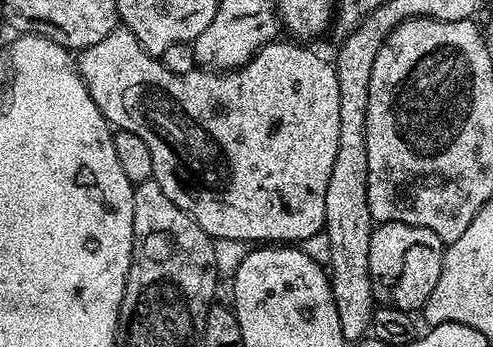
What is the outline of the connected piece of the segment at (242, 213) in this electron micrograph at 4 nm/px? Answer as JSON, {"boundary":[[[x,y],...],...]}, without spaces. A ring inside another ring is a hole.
{"boundary":[[[118,26],[113,32],[106,34],[106,38],[102,38],[100,42],[94,42],[89,48],[79,49],[78,55],[75,57],[74,63],[76,70],[80,73],[80,77],[86,86],[86,90],[90,94],[90,98],[94,98],[94,106],[98,106],[98,110],[103,114],[104,119],[108,121],[113,129],[121,132],[129,132],[138,138],[142,138],[142,142],[146,142],[147,148],[150,149],[150,154],[154,158],[154,170],[152,171],[152,175],[158,182],[158,186],[162,186],[166,198],[170,198],[170,202],[174,202],[174,206],[178,206],[186,214],[190,214],[190,218],[194,218],[194,222],[198,222],[198,226],[202,226],[202,230],[206,230],[206,234],[211,236],[213,241],[243,240],[245,242],[303,242],[306,237],[318,234],[324,227],[324,219],[326,218],[326,185],[330,183],[330,170],[334,170],[334,158],[338,155],[338,74],[336,73],[335,63],[333,63],[329,57],[327,60],[326,57],[319,56],[316,52],[311,52],[311,50],[308,49],[308,46],[305,46],[303,43],[280,43],[281,42],[273,42],[264,45],[256,55],[249,58],[240,68],[233,68],[231,70],[197,70],[195,72],[187,72],[186,74],[174,74],[170,70],[166,70],[166,66],[159,58],[151,56],[149,52],[140,45],[138,38],[134,38],[134,34],[130,29]]]}

